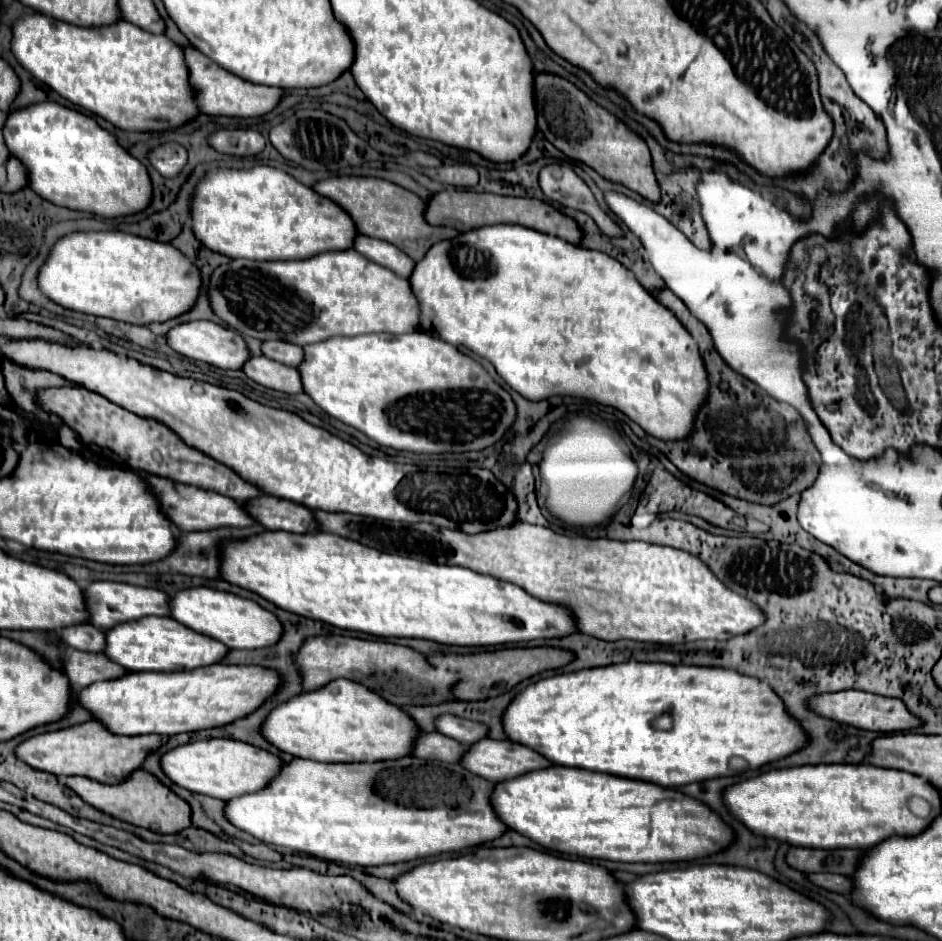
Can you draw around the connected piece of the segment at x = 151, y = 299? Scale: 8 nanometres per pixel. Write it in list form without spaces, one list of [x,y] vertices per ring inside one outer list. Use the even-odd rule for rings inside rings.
[[[73,232],[53,246],[39,272],[39,284],[45,296],[69,310],[147,326],[193,310],[201,290],[201,272],[171,244],[125,232]]]

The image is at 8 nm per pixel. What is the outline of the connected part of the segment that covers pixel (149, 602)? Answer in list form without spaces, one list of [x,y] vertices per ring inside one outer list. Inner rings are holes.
[[[93,582],[85,588],[85,594],[91,604],[97,608],[89,608],[91,612],[91,624],[103,630],[109,630],[117,624],[139,620],[145,616],[169,616],[169,594],[155,590],[155,588],[143,588],[143,586],[131,586],[131,584],[119,584],[119,582]]]

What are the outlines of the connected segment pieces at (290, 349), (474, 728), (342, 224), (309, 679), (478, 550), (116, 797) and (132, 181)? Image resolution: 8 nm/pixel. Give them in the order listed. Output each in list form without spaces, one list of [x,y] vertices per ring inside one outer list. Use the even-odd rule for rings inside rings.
[[[269,340],[263,342],[263,354],[275,362],[281,362],[285,366],[299,366],[303,360],[303,348],[289,342]]]
[[[449,714],[437,718],[437,730],[467,746],[487,738],[487,732],[489,732],[489,728],[483,722],[473,722],[473,720],[465,720]]]
[[[255,166],[251,170],[213,170],[199,182],[191,206],[193,232],[213,252],[229,258],[249,260],[307,260],[321,252],[351,250],[357,238],[353,218],[333,200],[303,186],[293,176],[271,166]]]
[[[313,636],[305,640],[297,652],[295,662],[303,674],[303,690],[313,692],[337,678],[345,678],[365,684],[369,690],[381,694],[385,700],[397,706],[433,706],[451,702],[453,684],[459,680],[459,674],[447,672],[443,668],[437,670],[423,654],[415,652],[413,648],[349,636]],[[431,674],[435,674],[437,680],[429,680]]]
[[[313,510],[313,518],[317,520],[317,526],[321,532],[331,532],[349,540],[355,540],[359,544],[377,548],[381,552],[397,552],[399,556],[419,558],[425,560],[425,556],[431,562],[437,564],[455,564],[463,568],[471,568],[479,574],[495,576],[503,582],[513,582],[515,586],[523,588],[527,594],[549,602],[563,606],[571,612],[575,618],[575,626],[579,632],[597,636],[599,640],[647,640],[647,642],[659,642],[659,644],[681,644],[681,642],[693,642],[693,640],[727,640],[729,636],[745,634],[761,620],[761,610],[745,600],[743,596],[737,596],[735,592],[729,592],[725,584],[721,584],[713,574],[709,574],[709,568],[697,560],[697,556],[691,556],[689,552],[681,552],[669,546],[655,546],[645,542],[619,542],[619,540],[607,540],[607,538],[569,538],[563,534],[553,532],[545,526],[535,524],[523,524],[523,522],[511,522],[509,526],[479,532],[479,534],[465,534],[459,530],[447,530],[447,528],[433,528],[425,522],[389,522],[389,520],[377,520],[377,518],[365,518],[365,516],[353,516],[347,512],[323,512]]]
[[[137,770],[137,772],[133,772],[133,776],[129,780],[121,782],[121,784],[113,784],[113,786],[101,784],[91,778],[81,778],[81,776],[61,778],[61,782],[65,786],[73,788],[87,804],[91,804],[119,820],[125,820],[129,824],[143,826],[143,828],[149,828],[149,830],[161,832],[161,834],[177,834],[185,828],[193,828],[191,806],[183,798],[179,798],[171,788],[161,784],[157,776],[153,776],[145,770]]]
[[[41,102],[11,112],[3,136],[11,154],[27,166],[29,188],[45,196],[45,200],[53,200],[57,206],[117,218],[137,214],[153,200],[147,168],[83,112],[57,102]]]

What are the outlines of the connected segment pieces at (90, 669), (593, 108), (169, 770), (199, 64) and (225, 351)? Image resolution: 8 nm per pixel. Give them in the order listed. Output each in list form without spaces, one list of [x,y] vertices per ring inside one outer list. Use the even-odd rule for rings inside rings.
[[[71,650],[65,672],[71,684],[79,690],[91,686],[93,682],[115,680],[127,674],[123,666],[115,664],[105,654],[91,654],[91,652],[79,652],[79,650]]]
[[[535,74],[535,106],[539,130],[557,150],[561,150],[571,160],[591,166],[603,178],[641,194],[653,204],[661,202],[661,190],[653,174],[653,162],[647,144],[613,114],[587,98],[579,88],[559,76]]]
[[[213,738],[213,740],[199,740],[185,746],[179,746],[167,752],[161,758],[161,766],[165,774],[179,786],[205,794],[219,800],[231,800],[237,796],[253,794],[263,790],[273,776],[277,776],[283,768],[283,760],[267,750],[255,748],[245,742],[229,740],[229,738]]]
[[[185,48],[185,58],[187,58],[187,66],[189,66],[189,80],[193,82],[193,88],[199,98],[199,108],[205,114],[257,118],[257,116],[263,116],[263,114],[269,114],[271,110],[275,110],[279,100],[283,98],[281,88],[247,82],[247,80],[227,72],[225,68],[221,68],[219,64],[215,64],[211,58],[207,58],[205,54],[201,54],[195,48]]]
[[[197,320],[197,322],[185,322],[175,326],[169,334],[167,334],[167,342],[173,350],[177,350],[179,354],[193,358],[193,360],[201,360],[205,364],[223,368],[223,370],[241,370],[243,364],[251,358],[251,352],[243,340],[241,334],[223,328],[215,322],[205,322],[205,320]]]

